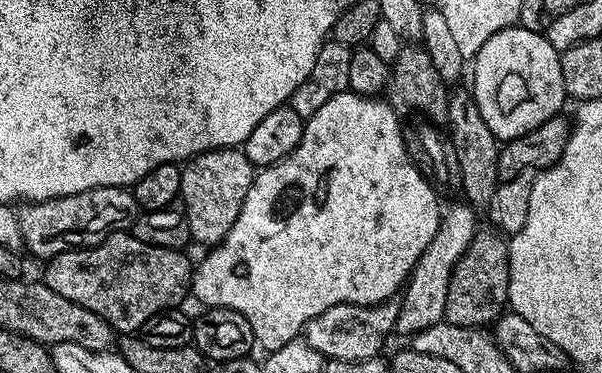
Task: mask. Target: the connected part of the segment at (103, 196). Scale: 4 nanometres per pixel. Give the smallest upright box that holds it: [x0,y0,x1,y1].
[16,186,139,257]

